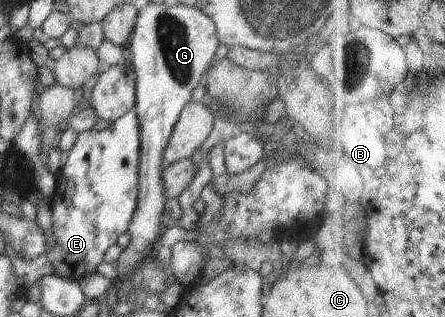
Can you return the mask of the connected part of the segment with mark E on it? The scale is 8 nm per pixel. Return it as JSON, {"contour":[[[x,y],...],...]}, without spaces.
{"contour":[[[134,109],[127,111],[102,131],[92,129],[78,134],[65,165],[55,173],[56,188],[50,197],[56,245],[47,249],[46,257],[50,259],[54,275],[74,281],[92,275],[102,263],[104,253],[117,243],[120,235],[127,233],[138,203],[139,157],[140,128]]]}

